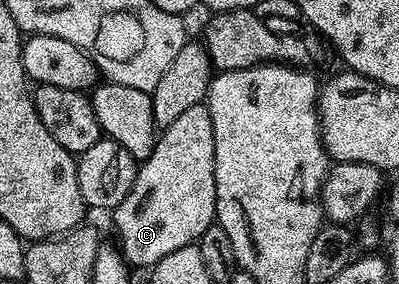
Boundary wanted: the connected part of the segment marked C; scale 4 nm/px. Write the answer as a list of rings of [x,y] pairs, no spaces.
[[[207,104],[189,107],[174,123],[163,126],[153,153],[137,168],[129,193],[114,210],[118,248],[129,266],[155,267],[170,251],[195,245],[216,221],[216,184],[214,183],[214,123],[210,123]]]

